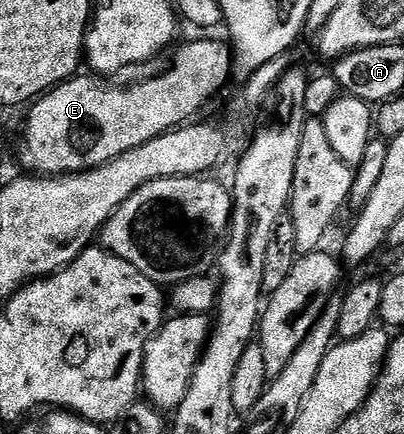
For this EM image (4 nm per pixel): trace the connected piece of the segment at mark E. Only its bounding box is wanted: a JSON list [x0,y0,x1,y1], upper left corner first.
[19,40,233,178]

